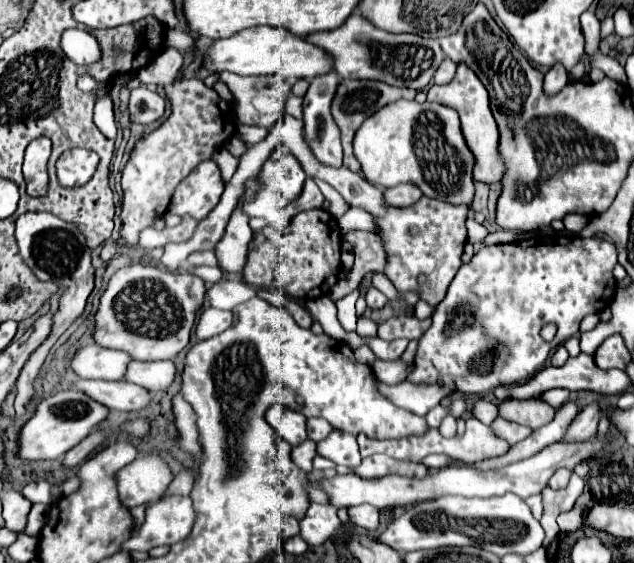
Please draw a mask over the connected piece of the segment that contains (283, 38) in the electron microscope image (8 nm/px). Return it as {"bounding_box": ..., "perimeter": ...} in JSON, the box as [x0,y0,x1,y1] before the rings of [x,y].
{"bounding_box":[204,26,332,80],"perimeter":[[[256,26],[242,30],[230,38],[216,40],[208,52],[204,54],[208,68],[214,72],[234,72],[240,76],[268,76],[268,74],[280,74],[284,80],[312,80],[320,74],[332,72],[332,58],[320,50],[320,46],[312,46],[302,36],[292,34],[284,28],[272,28],[272,26]]]}

